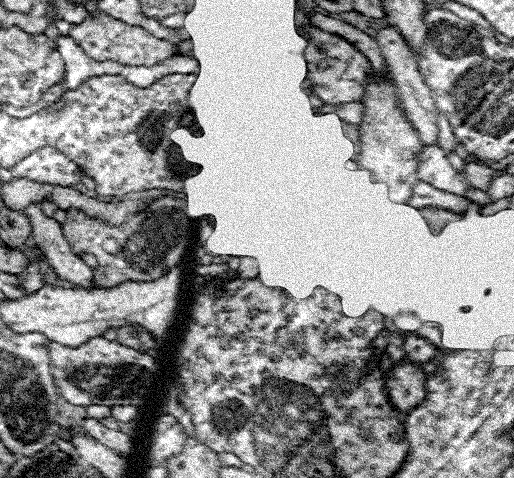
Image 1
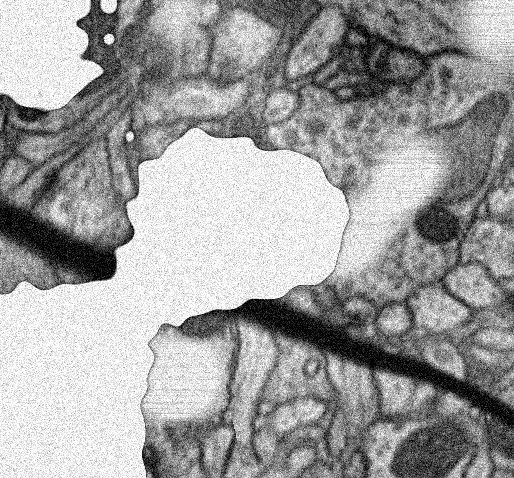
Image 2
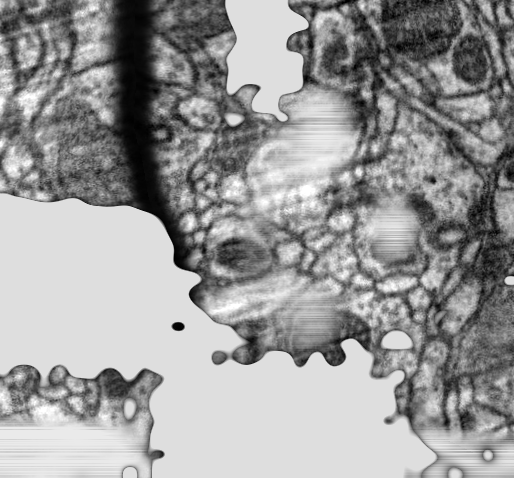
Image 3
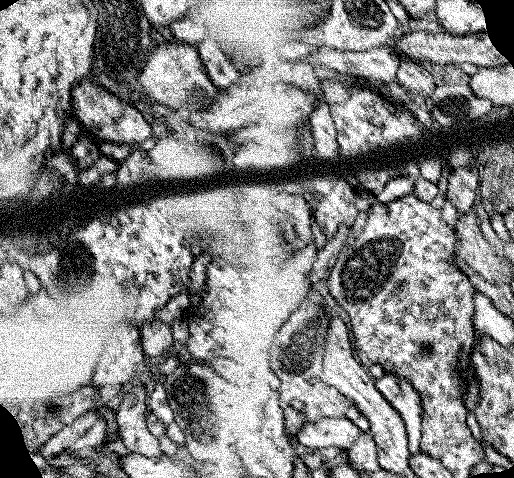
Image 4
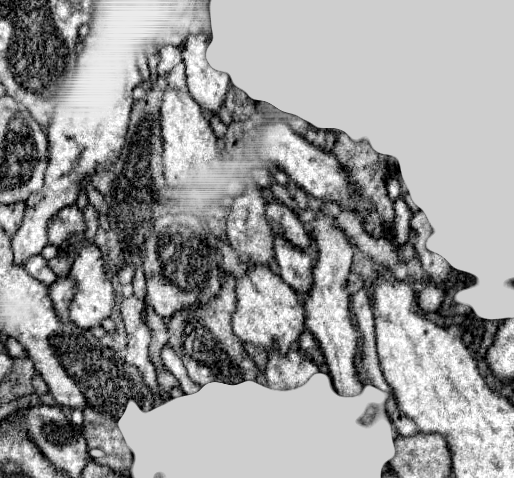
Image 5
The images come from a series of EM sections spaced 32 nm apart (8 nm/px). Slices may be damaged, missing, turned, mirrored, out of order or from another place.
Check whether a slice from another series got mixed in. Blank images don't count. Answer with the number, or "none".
5

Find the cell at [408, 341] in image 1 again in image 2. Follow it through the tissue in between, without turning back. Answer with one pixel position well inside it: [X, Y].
[356, 61]

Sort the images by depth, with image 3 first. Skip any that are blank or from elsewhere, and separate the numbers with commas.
3, 2, 4, 1

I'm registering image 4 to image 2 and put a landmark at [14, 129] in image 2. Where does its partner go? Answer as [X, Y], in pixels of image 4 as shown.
[393, 34]

